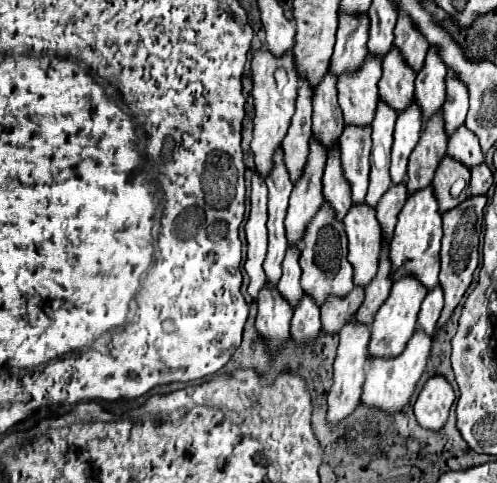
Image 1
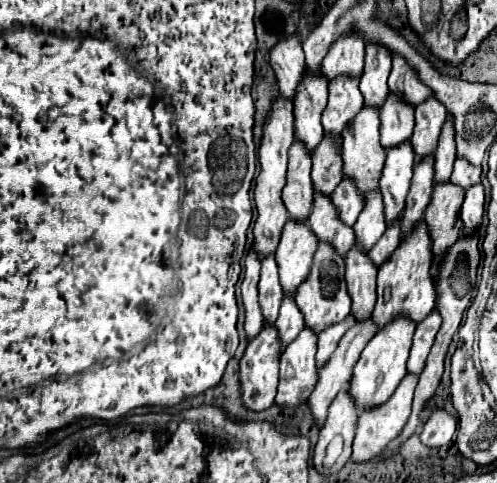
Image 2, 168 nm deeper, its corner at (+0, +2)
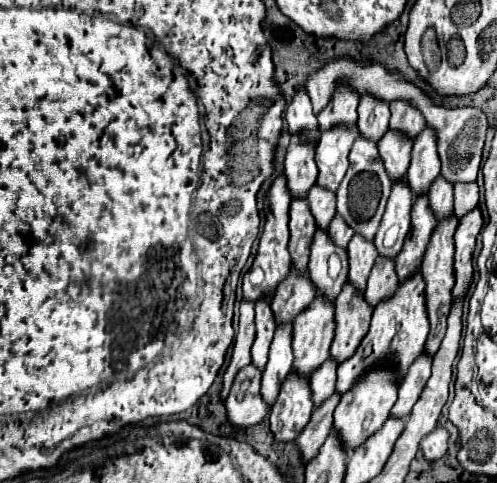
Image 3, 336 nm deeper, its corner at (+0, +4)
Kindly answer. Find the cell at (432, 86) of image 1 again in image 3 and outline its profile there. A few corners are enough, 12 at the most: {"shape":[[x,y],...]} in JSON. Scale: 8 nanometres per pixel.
{"shape":[[437,132],[413,140],[407,182],[415,194],[439,176]]}

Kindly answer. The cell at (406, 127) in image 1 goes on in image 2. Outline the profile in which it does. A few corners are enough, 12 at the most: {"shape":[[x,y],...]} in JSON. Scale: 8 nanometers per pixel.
{"shape":[[411,144],[387,152],[381,176],[385,222],[405,210],[413,176]]}

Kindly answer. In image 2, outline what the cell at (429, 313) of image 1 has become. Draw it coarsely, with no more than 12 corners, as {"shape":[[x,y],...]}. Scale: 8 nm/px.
{"shape":[[431,312],[415,330],[407,372],[419,376],[441,328]]}

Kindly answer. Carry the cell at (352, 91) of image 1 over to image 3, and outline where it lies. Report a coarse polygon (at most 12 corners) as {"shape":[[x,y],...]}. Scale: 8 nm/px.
{"shape":[[359,136],[337,212],[373,238],[391,190],[377,144]]}

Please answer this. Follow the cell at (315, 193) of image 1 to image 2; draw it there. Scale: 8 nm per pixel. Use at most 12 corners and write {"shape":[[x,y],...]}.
{"shape":[[285,224],[275,252],[285,296],[295,296],[311,272],[315,234]]}

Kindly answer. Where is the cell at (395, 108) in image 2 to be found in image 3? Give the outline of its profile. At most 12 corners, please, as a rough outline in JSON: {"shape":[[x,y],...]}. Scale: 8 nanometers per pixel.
{"shape":[[387,130],[377,142],[391,180],[407,174],[411,138]]}

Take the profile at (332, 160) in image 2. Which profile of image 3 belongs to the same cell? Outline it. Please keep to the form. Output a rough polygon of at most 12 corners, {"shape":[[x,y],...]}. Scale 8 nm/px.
{"shape":[[315,184],[307,198],[315,224],[335,216],[335,192]]}

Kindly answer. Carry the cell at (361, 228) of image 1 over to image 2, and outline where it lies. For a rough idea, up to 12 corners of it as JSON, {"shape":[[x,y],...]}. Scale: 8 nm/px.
{"shape":[[357,246],[345,258],[351,314],[367,320],[375,308],[377,270]]}

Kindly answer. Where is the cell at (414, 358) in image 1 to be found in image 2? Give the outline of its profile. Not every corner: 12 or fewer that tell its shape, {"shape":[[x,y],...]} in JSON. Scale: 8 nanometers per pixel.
{"shape":[[419,378],[387,404],[359,412],[353,462],[369,462],[401,434]]}

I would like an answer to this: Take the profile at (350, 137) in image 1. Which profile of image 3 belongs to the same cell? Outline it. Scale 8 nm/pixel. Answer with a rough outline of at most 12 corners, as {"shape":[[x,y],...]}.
{"shape":[[335,214],[329,224],[333,242],[347,248],[347,242],[355,234],[341,214]]}

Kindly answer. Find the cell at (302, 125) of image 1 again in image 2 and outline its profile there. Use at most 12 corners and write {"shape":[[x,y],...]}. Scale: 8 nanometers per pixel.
{"shape":[[299,140],[289,150],[283,202],[291,220],[311,214],[311,156]]}

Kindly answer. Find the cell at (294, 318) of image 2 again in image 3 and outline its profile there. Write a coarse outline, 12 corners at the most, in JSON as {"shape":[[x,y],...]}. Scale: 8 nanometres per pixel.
{"shape":[[279,324],[261,394],[275,402],[293,364],[293,324]]}

